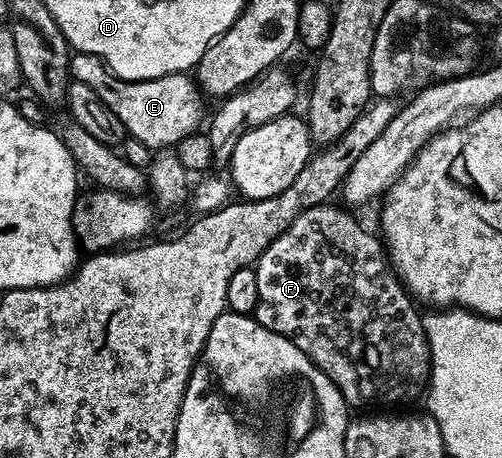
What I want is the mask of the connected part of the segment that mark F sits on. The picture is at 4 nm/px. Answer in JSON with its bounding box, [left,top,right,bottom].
[255,204,431,407]

